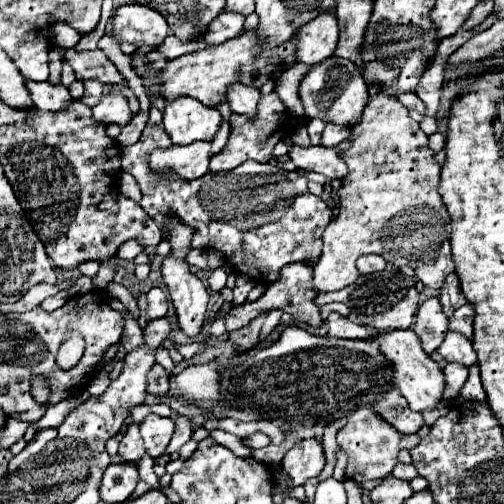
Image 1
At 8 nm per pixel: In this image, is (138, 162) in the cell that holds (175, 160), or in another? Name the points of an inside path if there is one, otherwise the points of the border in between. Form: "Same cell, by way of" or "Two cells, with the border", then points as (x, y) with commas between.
Two cells, with the border (173, 145), (166, 149), (154, 150), (150, 154), (149, 169), (152, 169), (153, 173), (173, 172), (177, 177), (185, 179), (185, 181), (196, 179)

